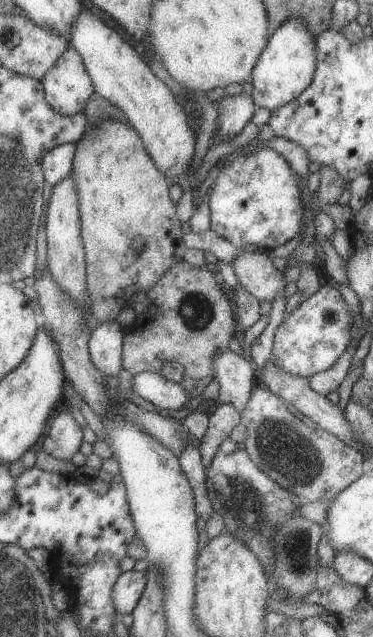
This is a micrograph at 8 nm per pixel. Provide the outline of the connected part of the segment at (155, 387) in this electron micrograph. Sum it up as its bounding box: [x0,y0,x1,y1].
[132,373,192,411]

